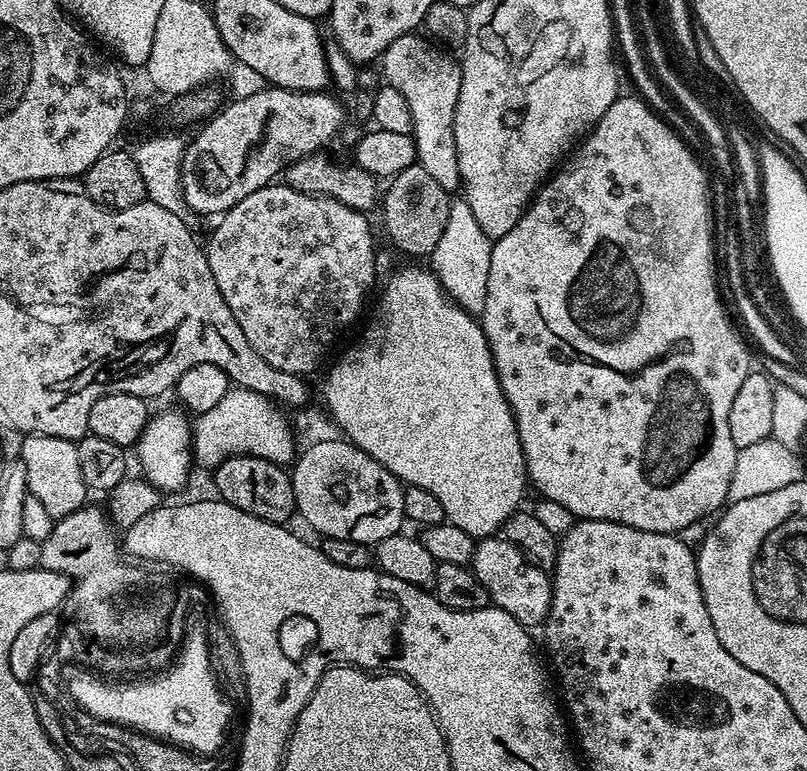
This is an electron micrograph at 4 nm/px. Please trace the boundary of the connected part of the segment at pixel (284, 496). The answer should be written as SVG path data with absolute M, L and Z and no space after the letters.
M245 455L230 457L218 465L214 470L214 476L216 476L215 495L230 506L234 506L246 514L254 514L271 524L287 525L289 523L288 519L294 516L296 512L296 499L294 498L294 490L292 489L292 477L281 465L275 464L272 461Z

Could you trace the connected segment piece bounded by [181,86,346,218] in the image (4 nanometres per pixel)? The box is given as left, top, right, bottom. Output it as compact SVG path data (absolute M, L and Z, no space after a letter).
M267 86L258 94L253 94L250 97L242 97L240 99L233 99L232 104L225 103L223 107L219 109L203 125L204 128L192 141L188 140L184 149L184 161L181 164L181 190L184 191L184 199L201 218L219 217L225 212L229 212L238 202L242 202L242 198L246 198L246 194L254 194L254 190L259 188L265 188L266 185L273 183L277 179L276 176L283 173L295 160L301 160L303 156L310 156L321 151L320 148L323 144L328 144L336 136L336 131L344 124L344 110L346 114L346 108L343 108L334 97L331 96L331 91L325 90L323 92L295 92L289 88L278 88L275 86Z

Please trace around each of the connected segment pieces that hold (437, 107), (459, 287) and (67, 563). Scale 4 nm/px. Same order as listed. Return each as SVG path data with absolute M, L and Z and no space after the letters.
M408 32L402 38L394 38L394 42L390 42L390 46L384 51L382 76L394 90L398 90L402 94L402 98L406 98L406 102L410 102L410 114L412 115L410 135L416 142L416 163L422 166L422 170L426 170L426 174L432 175L434 182L438 182L438 186L442 186L442 190L452 194L455 193L455 188L457 191L461 187L458 146L454 142L454 114L458 106L458 90L462 86L462 78L459 63L455 59L452 61L447 55L451 56L431 39L416 32Z
M456 198L448 205L446 230L438 238L430 257L430 267L435 272L444 293L457 306L473 314L483 313L486 306L486 281L490 278L490 254L493 241L478 226L474 219L474 210L462 198Z
M85 506L74 510L74 514L68 514L57 520L54 530L50 530L50 538L46 538L40 544L42 546L40 567L62 574L76 582L87 581L88 574L92 573L98 564L115 558L116 535L117 529L103 507Z

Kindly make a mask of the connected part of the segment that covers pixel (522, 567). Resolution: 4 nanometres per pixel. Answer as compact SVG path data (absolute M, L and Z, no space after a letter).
M499 535L477 539L470 567L478 582L486 586L489 601L506 610L506 614L510 614L510 618L517 620L522 627L539 629L547 620L552 601L551 575L531 564L510 541Z

